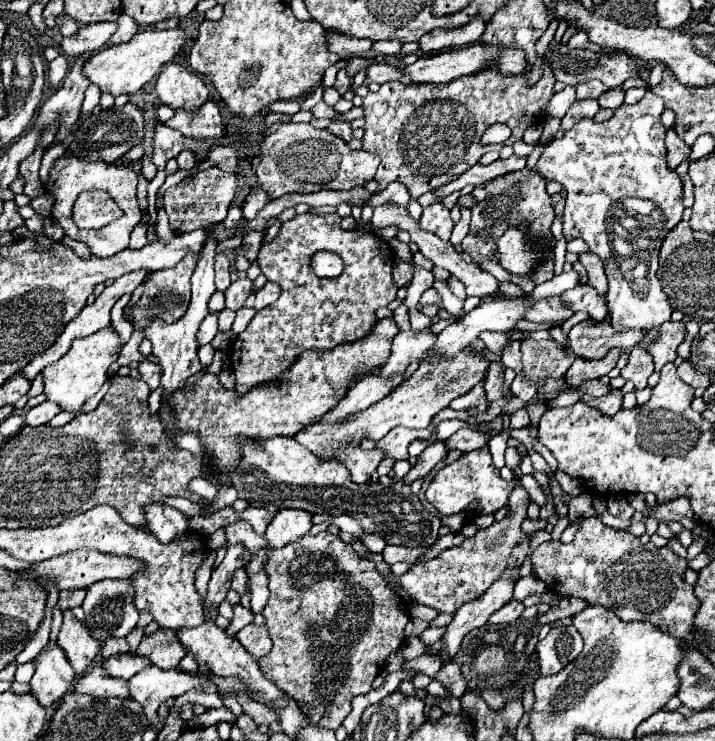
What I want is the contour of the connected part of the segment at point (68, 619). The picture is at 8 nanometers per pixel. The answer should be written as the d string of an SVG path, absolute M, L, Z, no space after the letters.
M70 609L64 611L62 615L64 615L64 621L58 633L58 645L64 649L76 675L82 675L96 659L100 645L96 639L92 639L88 629L74 617Z

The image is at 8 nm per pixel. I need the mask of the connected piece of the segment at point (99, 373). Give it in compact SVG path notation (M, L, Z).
M114 327L100 329L98 333L84 339L74 339L70 351L60 361L44 369L44 395L60 403L62 411L78 413L84 401L92 397L108 379L108 367L118 359L120 349L122 349L122 343Z

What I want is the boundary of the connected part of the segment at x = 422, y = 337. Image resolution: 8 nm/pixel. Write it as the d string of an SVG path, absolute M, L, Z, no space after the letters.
M400 305L394 309L394 319L396 325L400 327L400 335L392 343L392 355L388 363L382 367L382 375L394 375L396 371L402 371L408 367L412 359L420 359L428 347L432 347L432 341L436 341L436 335L430 333L430 329L424 329L420 333L412 331L410 321L408 321L408 309L406 305Z

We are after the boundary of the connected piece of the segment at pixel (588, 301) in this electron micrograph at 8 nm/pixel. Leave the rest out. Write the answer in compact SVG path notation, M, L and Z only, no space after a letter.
M576 285L574 289L564 291L564 295L560 295L560 301L564 307L572 309L574 313L578 311L590 313L594 321L602 321L608 315L606 299L596 295L596 291L592 291L590 285Z

